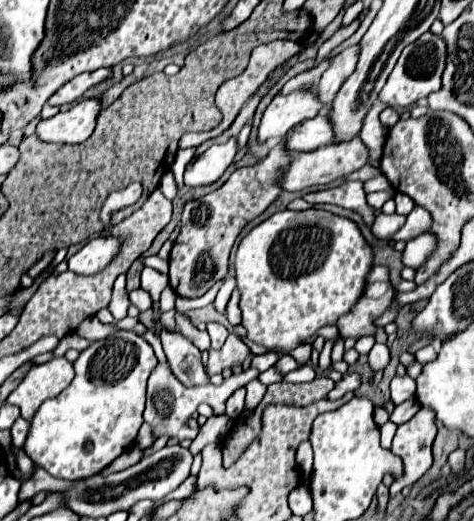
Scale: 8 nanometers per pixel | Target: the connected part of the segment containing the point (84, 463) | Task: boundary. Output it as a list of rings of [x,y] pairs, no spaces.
[[[114,330],[104,340],[92,342],[86,350],[80,352],[80,358],[74,362],[76,376],[72,384],[56,398],[46,400],[34,414],[24,452],[34,460],[36,466],[46,468],[56,478],[78,480],[100,472],[136,440],[138,428],[142,426],[146,380],[156,364],[158,360],[152,346],[134,330]]]

